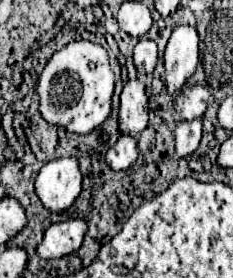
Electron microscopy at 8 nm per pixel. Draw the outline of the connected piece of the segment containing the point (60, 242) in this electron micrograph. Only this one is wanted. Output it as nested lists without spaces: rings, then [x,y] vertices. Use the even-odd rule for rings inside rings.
[[[83,219],[53,223],[45,231],[43,241],[37,245],[37,255],[41,259],[59,259],[71,255],[81,247],[85,231],[87,231],[87,223]]]

